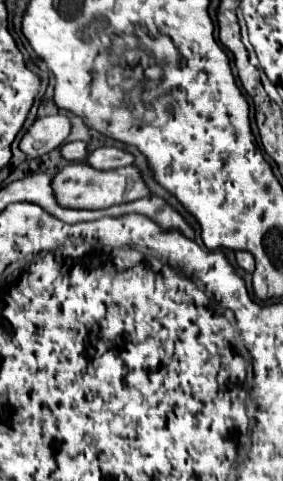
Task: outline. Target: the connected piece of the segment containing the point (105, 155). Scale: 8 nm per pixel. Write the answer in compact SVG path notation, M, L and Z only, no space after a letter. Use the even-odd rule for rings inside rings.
M96 148L94 152L90 152L84 160L84 164L96 168L96 170L114 170L114 168L122 168L122 166L130 166L132 164L132 154L118 150L118 148Z

